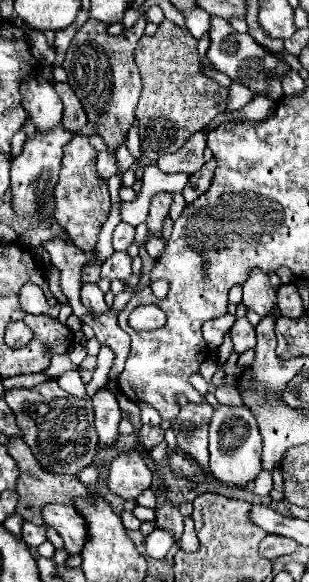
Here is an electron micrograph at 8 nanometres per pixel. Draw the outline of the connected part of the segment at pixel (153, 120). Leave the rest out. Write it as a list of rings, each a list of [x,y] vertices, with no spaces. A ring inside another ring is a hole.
[[[164,20],[152,38],[142,36],[134,60],[142,76],[142,96],[138,102],[140,148],[150,160],[178,152],[194,132],[200,132],[214,116],[226,110],[228,88],[208,78],[200,70],[198,40],[188,36],[186,28]]]

